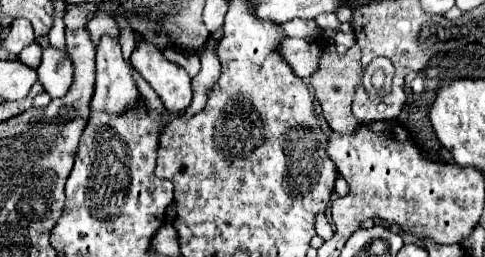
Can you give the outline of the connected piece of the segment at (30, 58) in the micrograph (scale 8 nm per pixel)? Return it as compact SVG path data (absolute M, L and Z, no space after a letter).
M32 42L30 46L26 46L26 48L18 54L18 58L20 58L20 62L24 62L26 66L36 68L36 66L40 66L40 54L42 54L40 44L38 44L38 42Z

